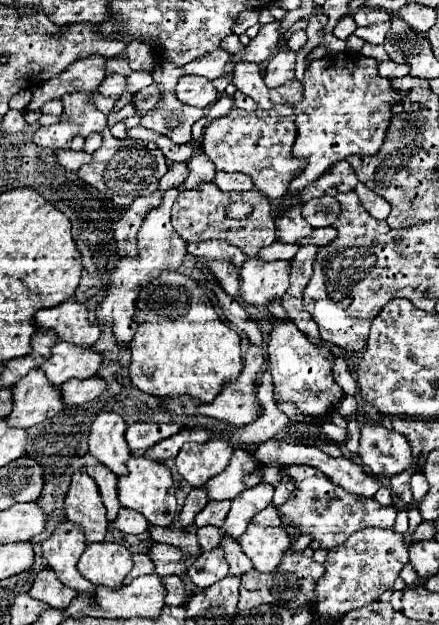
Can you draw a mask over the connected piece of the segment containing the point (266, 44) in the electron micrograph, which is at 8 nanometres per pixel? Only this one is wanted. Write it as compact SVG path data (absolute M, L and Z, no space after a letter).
M271 22L261 26L259 34L251 40L249 46L245 46L241 52L231 56L231 62L225 66L223 74L231 74L233 66L243 60L243 62L255 62L255 64L263 64L265 60L269 60L279 46L279 22Z

